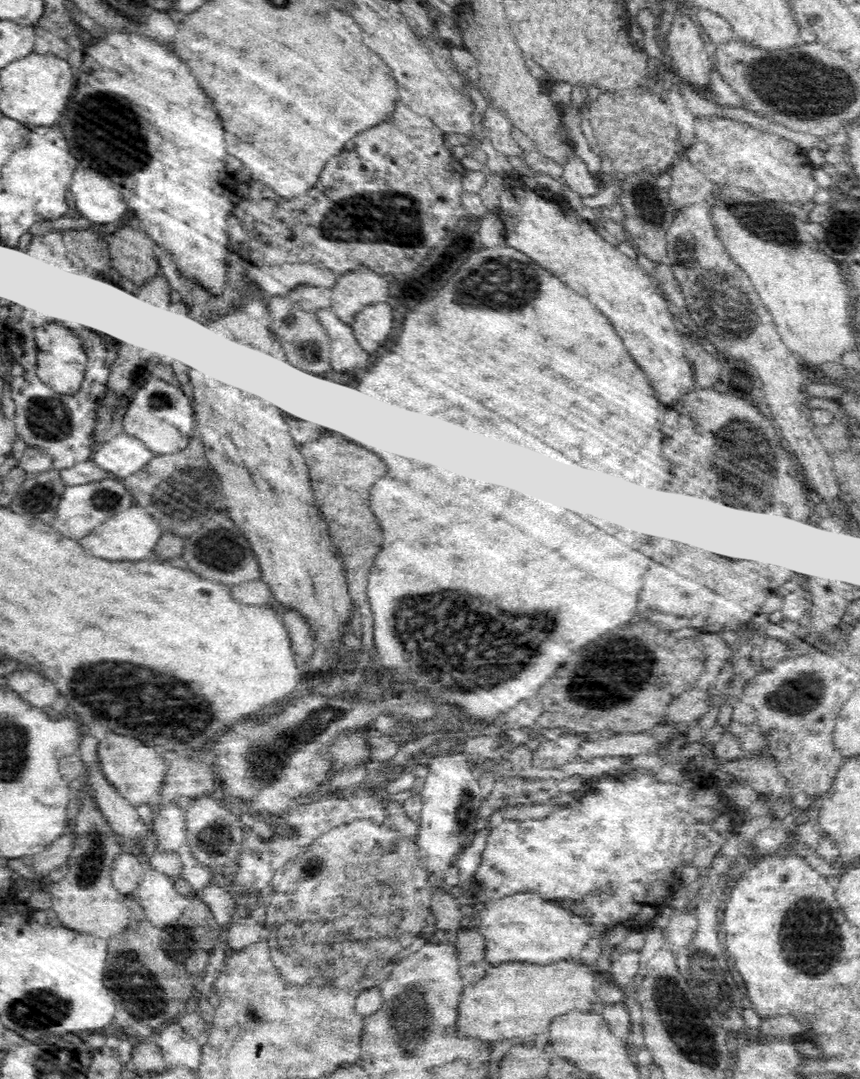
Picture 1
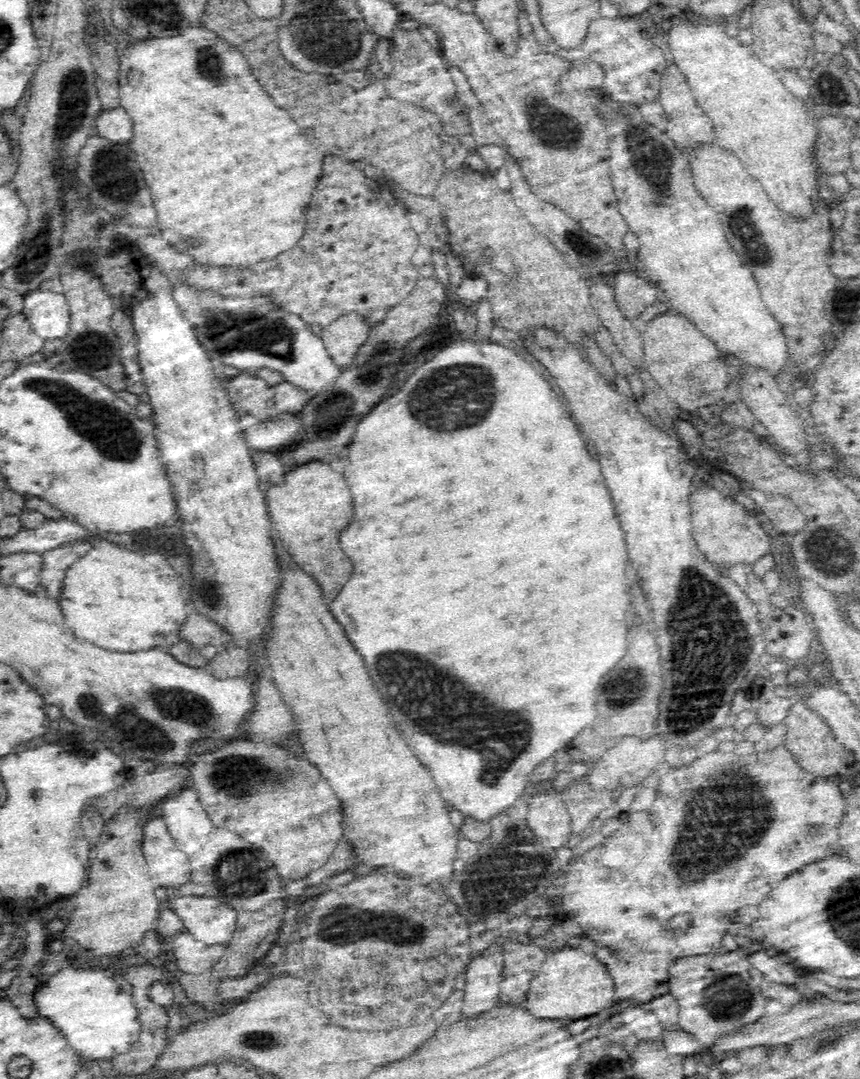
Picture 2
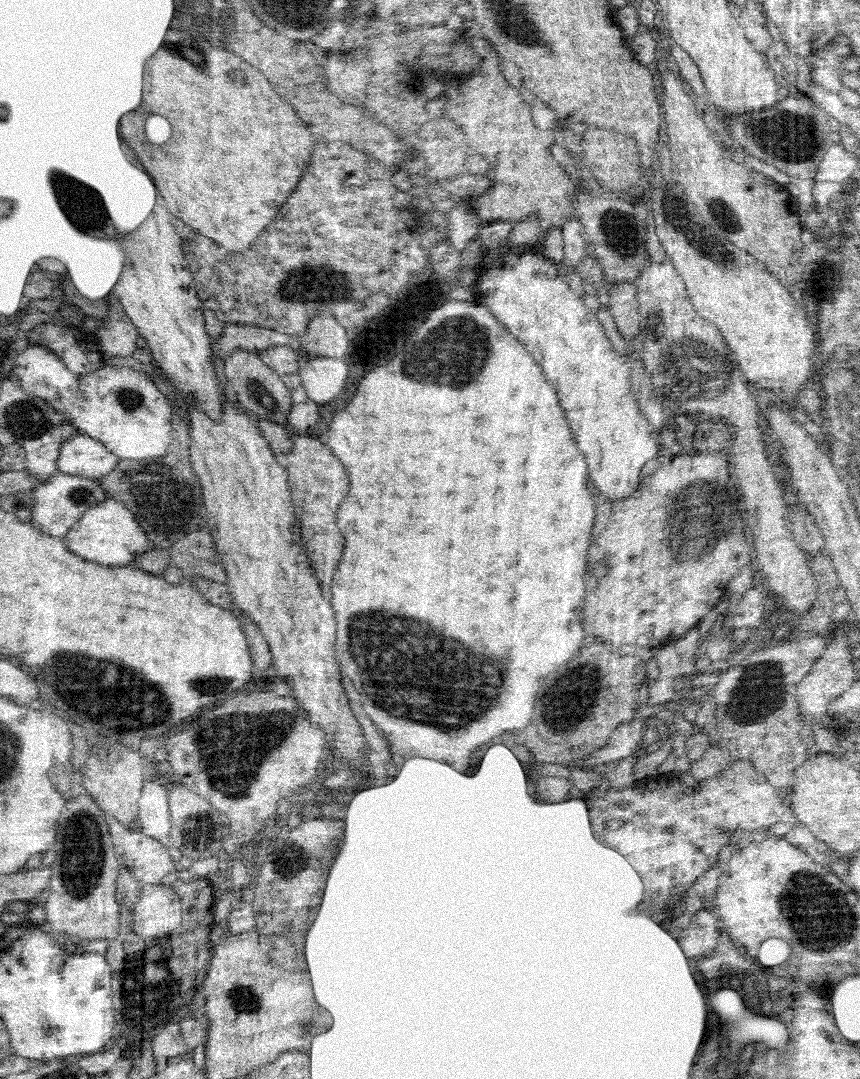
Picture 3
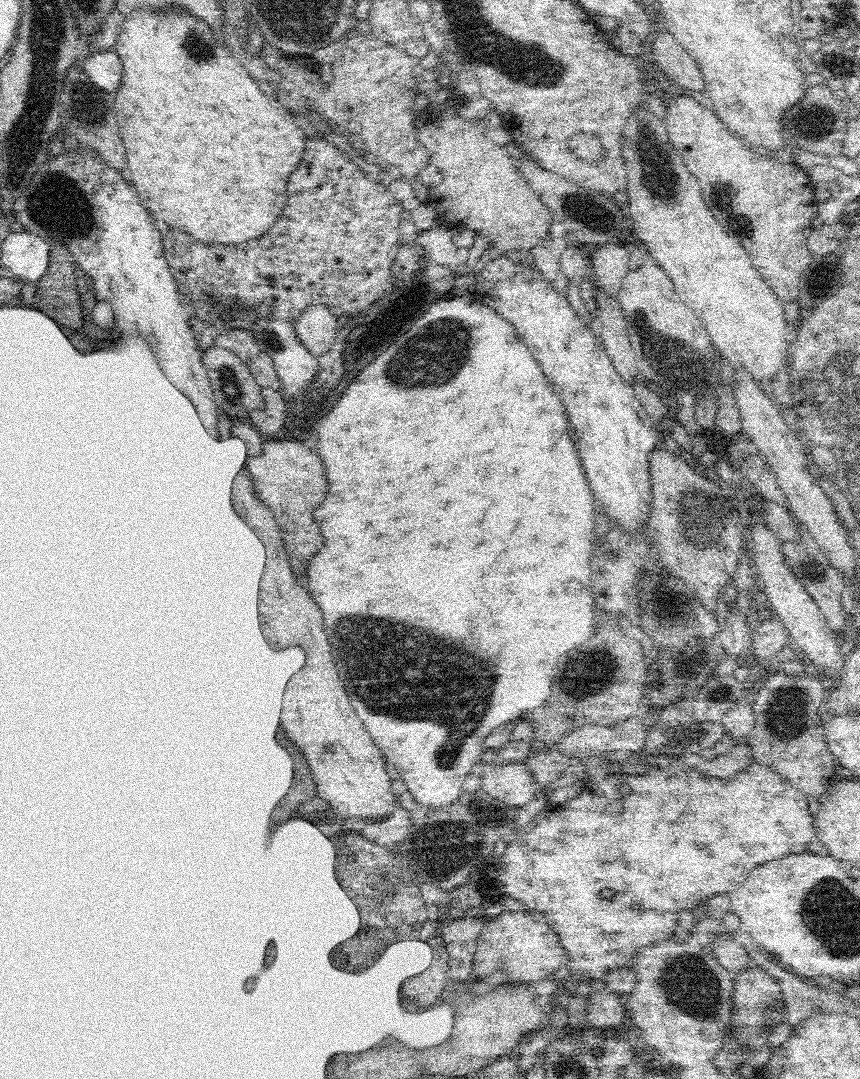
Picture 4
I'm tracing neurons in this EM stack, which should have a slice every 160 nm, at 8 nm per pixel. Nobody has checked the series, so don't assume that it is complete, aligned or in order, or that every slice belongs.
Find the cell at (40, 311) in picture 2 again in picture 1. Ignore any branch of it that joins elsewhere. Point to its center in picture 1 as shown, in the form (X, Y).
(95, 200)

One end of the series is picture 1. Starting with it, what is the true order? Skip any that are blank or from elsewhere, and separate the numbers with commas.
1, 3, 4, 2

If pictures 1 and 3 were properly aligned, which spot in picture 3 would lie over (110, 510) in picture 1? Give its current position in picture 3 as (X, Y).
(91, 509)

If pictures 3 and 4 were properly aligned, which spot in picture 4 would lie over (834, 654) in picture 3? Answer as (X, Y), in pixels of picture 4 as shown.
(857, 681)

